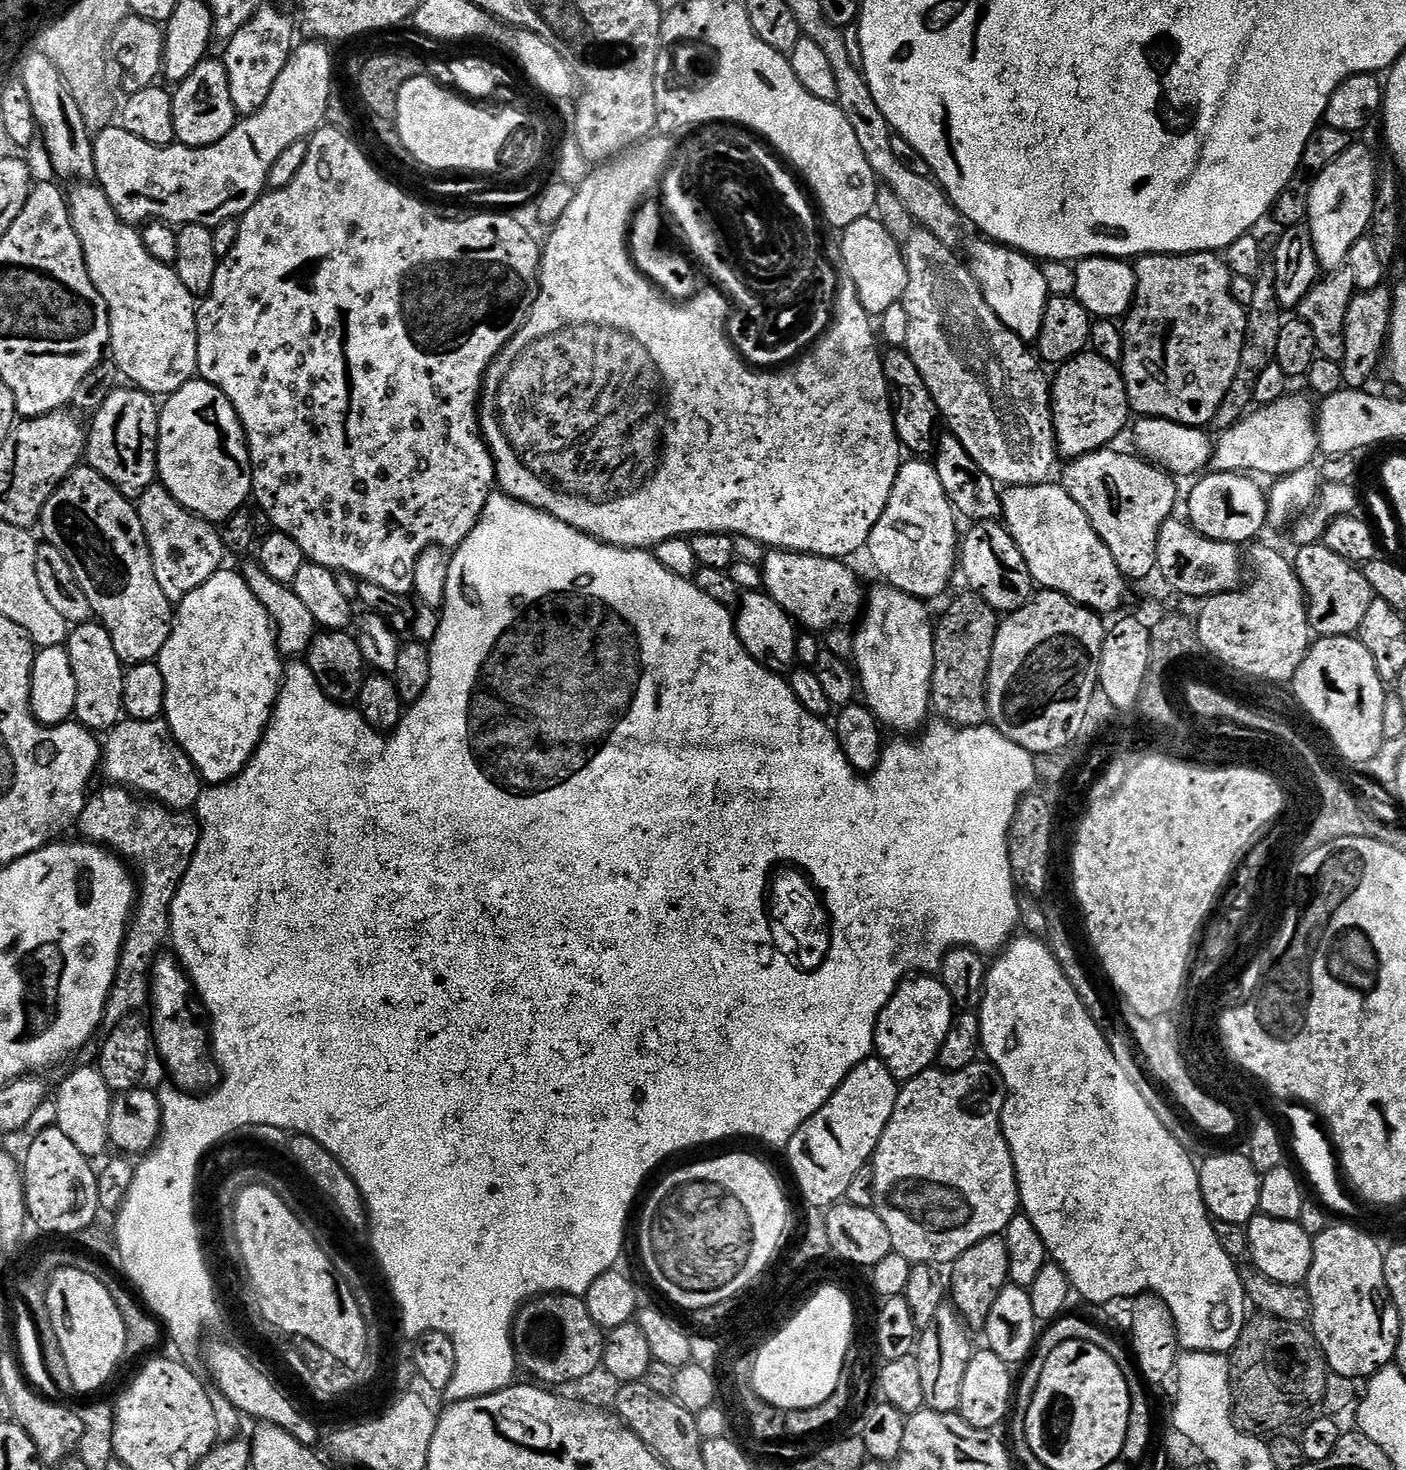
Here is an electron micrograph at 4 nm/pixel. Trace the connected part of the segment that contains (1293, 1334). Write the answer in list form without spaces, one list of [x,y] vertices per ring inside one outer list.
[[[1256,1314],[1245,1323],[1236,1347],[1230,1353],[1232,1418],[1241,1432],[1272,1434],[1291,1420],[1307,1417],[1311,1408],[1323,1405],[1327,1376],[1330,1373],[1326,1358],[1307,1323],[1295,1324],[1282,1318]]]

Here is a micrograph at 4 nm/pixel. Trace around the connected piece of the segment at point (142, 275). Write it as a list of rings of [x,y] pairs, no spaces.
[[[80,182],[73,192],[67,193],[68,212],[72,216],[72,225],[82,242],[90,282],[102,294],[110,318],[110,360],[116,364],[119,375],[129,385],[153,398],[167,398],[177,392],[186,382],[197,375],[198,366],[198,311],[197,297],[182,286],[175,267],[158,262],[150,250],[146,250],[143,235],[133,225],[127,224],[110,206],[110,198],[95,182]]]

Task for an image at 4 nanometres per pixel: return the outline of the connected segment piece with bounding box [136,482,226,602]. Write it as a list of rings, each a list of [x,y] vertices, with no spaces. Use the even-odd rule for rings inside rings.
[[[157,482],[140,493],[136,504],[136,513],[140,516],[142,530],[146,534],[148,549],[152,555],[154,578],[166,594],[166,598],[179,602],[186,598],[202,582],[209,580],[215,572],[221,571],[226,553],[226,545],[221,533],[216,532],[211,523],[200,519],[187,508],[181,506],[164,485]]]

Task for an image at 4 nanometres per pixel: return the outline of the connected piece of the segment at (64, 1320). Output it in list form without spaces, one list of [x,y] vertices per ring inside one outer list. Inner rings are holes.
[[[60,1268],[52,1275],[48,1284],[48,1305],[50,1318],[54,1321],[54,1330],[58,1334],[58,1342],[62,1342],[62,1358],[66,1358],[66,1370],[70,1370],[72,1388],[80,1392],[96,1392],[116,1372],[124,1351],[128,1348],[128,1324],[116,1305],[110,1289],[99,1276],[75,1268]]]

